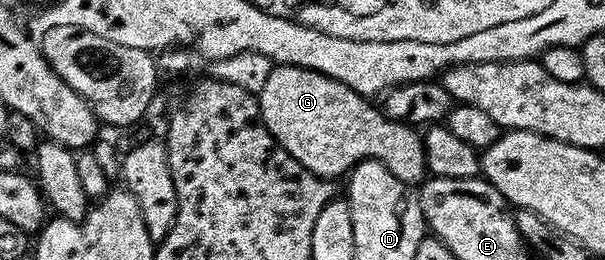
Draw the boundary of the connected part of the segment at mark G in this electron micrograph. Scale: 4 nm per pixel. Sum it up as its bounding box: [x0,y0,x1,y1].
[256,64,429,186]

